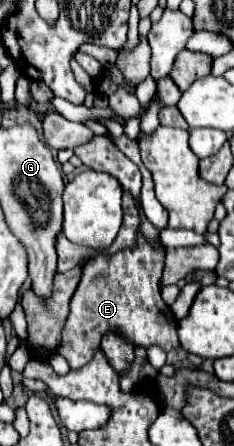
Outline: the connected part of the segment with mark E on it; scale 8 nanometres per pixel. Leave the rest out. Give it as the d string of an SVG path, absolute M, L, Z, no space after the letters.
M138 229L136 245L114 255L96 255L96 259L86 263L82 281L70 301L62 343L56 351L66 357L72 369L80 369L94 357L102 335L108 331L120 331L120 335L124 335L130 343L144 349L152 345L162 347L166 353L178 349L176 317L160 295L164 255L164 245L150 243Z

